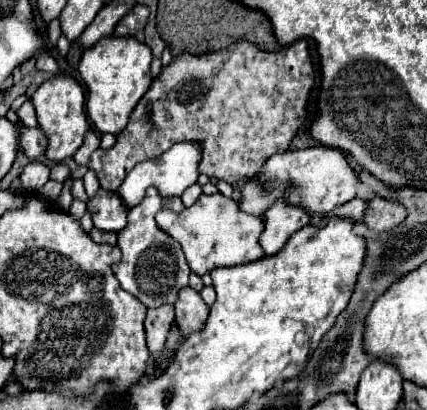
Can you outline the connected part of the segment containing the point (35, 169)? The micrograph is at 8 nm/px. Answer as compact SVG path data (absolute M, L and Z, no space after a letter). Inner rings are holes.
M30 162L24 166L20 180L22 180L24 188L30 188L32 192L40 190L50 180L50 168L42 162Z

